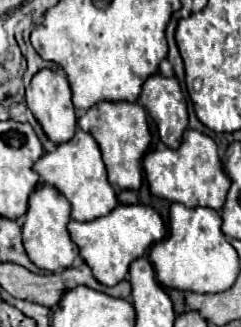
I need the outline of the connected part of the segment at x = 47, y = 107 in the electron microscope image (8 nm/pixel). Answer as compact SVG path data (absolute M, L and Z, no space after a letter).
M39 70L27 88L27 106L33 112L33 116L37 118L37 122L43 126L43 130L51 142L63 144L63 142L71 140L71 136L75 134L77 116L75 116L75 108L71 104L69 82L63 74L53 72L53 70Z

